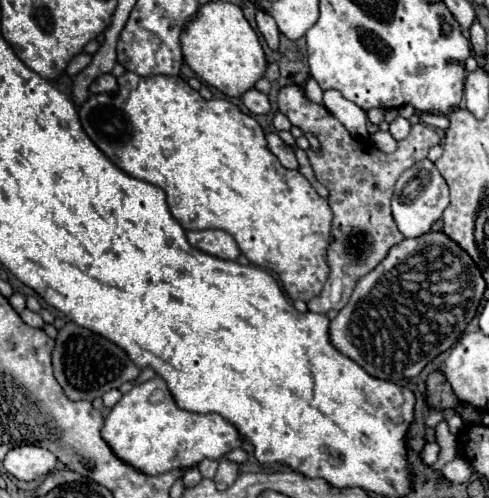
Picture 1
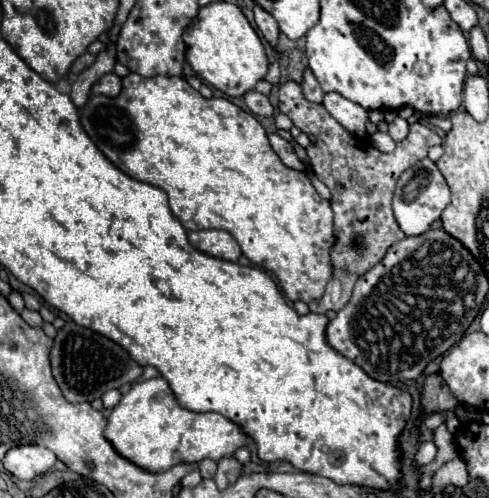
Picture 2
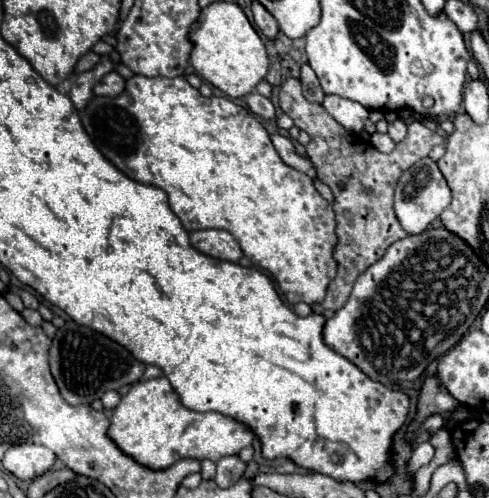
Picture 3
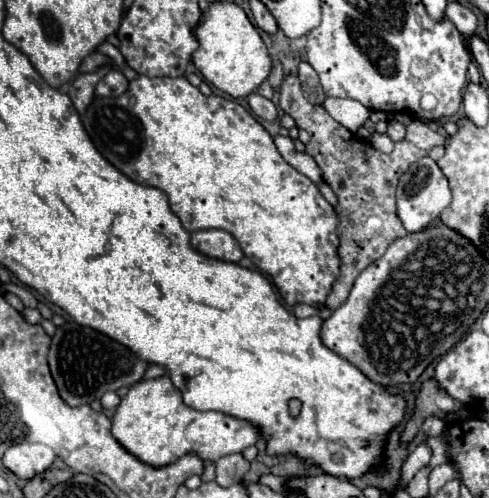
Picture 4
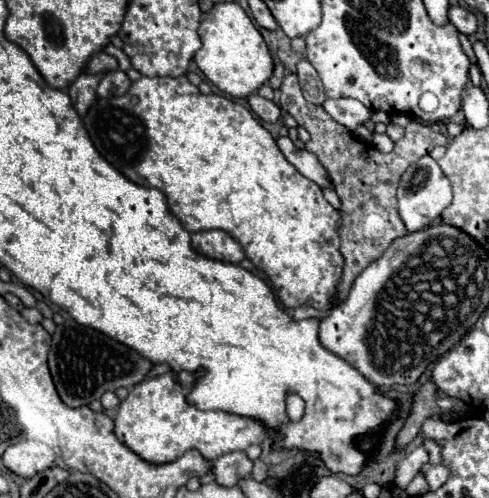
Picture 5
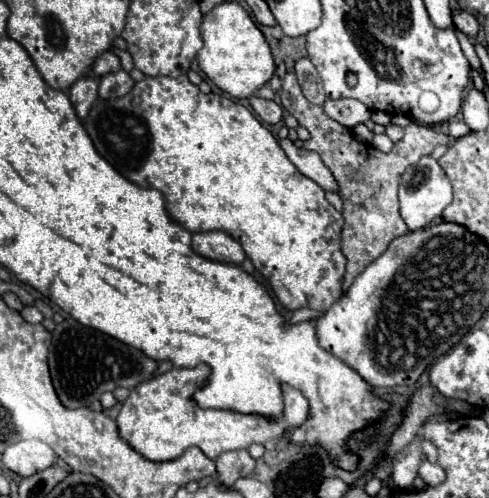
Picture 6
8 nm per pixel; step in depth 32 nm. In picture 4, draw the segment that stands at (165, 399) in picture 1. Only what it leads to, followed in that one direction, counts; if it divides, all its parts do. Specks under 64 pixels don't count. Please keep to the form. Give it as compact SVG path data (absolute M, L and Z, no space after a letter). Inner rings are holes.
M168 374L152 380L140 380L140 384L130 388L112 418L112 434L128 452L150 466L172 464L186 452L196 452L200 458L214 462L226 454L242 452L262 438L258 426L248 420L222 412L200 412L188 408L182 402L182 392L172 384Z

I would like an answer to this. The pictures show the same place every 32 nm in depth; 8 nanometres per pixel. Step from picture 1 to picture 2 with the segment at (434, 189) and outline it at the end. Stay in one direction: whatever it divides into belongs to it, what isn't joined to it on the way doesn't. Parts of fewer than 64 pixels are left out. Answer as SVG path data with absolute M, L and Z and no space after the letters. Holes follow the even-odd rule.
M424 158L424 160L418 160L412 168L408 168L400 176L400 180L396 184L392 208L394 208L394 216L400 224L400 228L404 230L404 234L418 236L418 234L424 234L430 228L430 224L440 218L442 210L448 204L450 204L450 190L448 190L444 176L440 174L440 170L436 168L436 164L430 158Z

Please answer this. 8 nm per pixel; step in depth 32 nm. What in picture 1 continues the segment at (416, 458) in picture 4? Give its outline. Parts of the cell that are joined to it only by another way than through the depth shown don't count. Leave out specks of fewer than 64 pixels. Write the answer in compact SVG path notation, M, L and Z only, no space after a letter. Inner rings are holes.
M426 442L424 448L422 448L422 452L420 452L420 458L426 464L436 462L436 458L438 458L438 444L436 442Z

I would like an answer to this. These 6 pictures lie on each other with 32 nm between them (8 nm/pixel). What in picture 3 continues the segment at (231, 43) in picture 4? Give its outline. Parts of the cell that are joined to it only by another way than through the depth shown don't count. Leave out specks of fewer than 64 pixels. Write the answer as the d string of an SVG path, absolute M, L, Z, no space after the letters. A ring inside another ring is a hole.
M214 2L204 8L198 22L190 28L190 40L194 42L190 62L196 68L196 73L231 99L250 94L268 74L270 60L264 42L238 4Z

